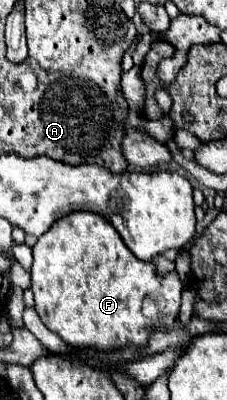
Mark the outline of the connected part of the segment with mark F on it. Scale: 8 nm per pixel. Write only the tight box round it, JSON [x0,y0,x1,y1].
[32,213,182,351]

